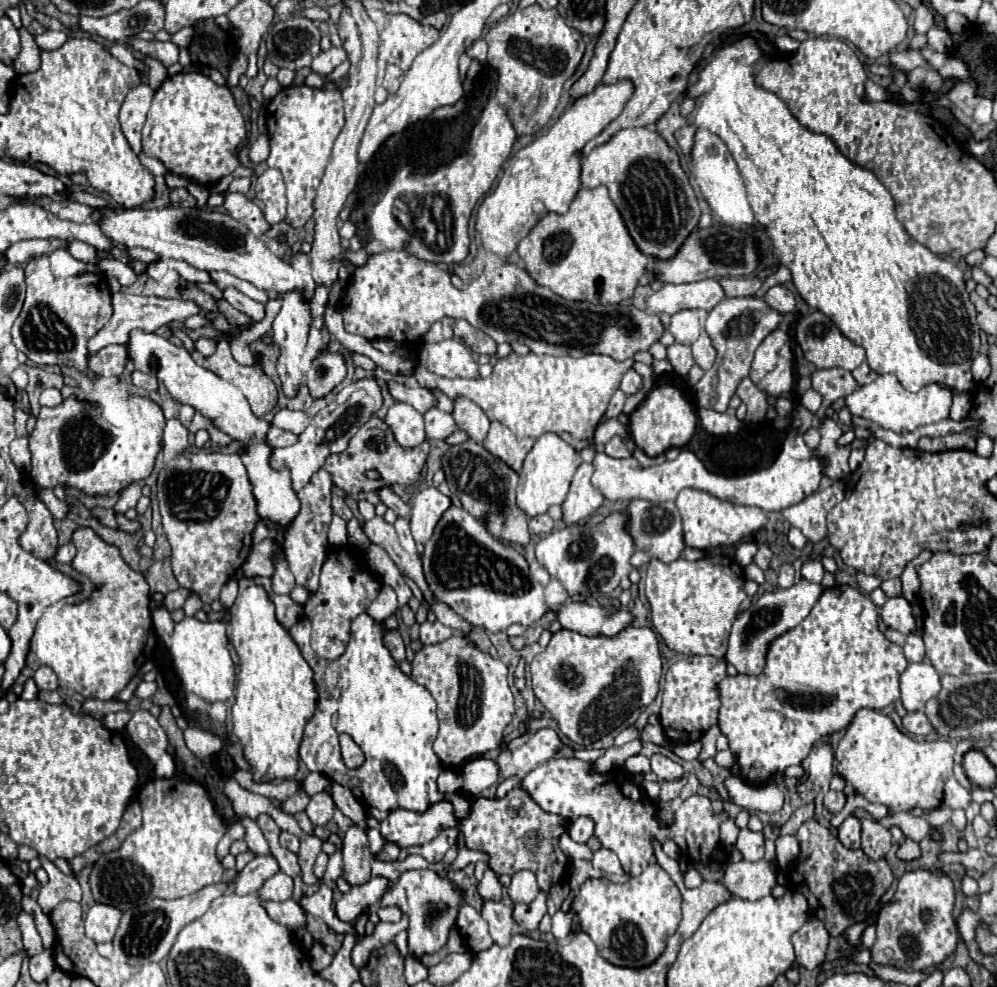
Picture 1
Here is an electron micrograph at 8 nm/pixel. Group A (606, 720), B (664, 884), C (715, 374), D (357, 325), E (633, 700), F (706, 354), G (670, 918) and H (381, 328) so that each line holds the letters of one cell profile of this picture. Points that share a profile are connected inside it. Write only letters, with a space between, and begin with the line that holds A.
A E
B G
C
D H
F

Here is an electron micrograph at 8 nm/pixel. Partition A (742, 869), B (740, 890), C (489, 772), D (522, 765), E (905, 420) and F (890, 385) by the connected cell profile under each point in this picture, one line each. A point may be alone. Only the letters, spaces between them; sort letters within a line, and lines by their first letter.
A B
C
D
E F

